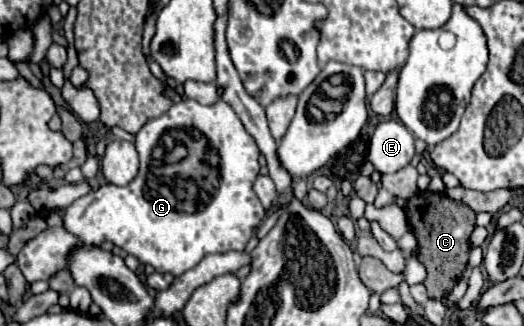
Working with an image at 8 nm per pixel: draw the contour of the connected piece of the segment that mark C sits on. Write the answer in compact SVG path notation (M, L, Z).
M428 190L414 194L406 202L406 214L408 224L418 240L418 258L428 268L428 278L424 282L428 296L442 300L452 292L454 284L462 278L468 266L468 236L476 226L476 214L466 204Z

